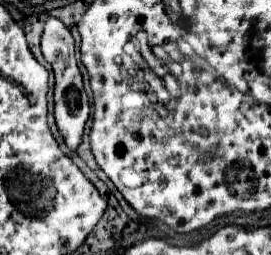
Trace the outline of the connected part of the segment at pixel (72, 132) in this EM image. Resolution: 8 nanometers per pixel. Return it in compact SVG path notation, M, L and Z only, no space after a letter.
M49 17L45 21L41 49L43 49L43 57L49 61L49 65L53 67L53 73L55 73L55 121L57 121L61 135L65 137L67 147L75 151L77 145L81 143L81 135L83 135L85 123L89 119L89 101L87 101L87 95L83 91L81 71L79 71L77 61L75 61L73 37L71 37L69 29L59 19Z

